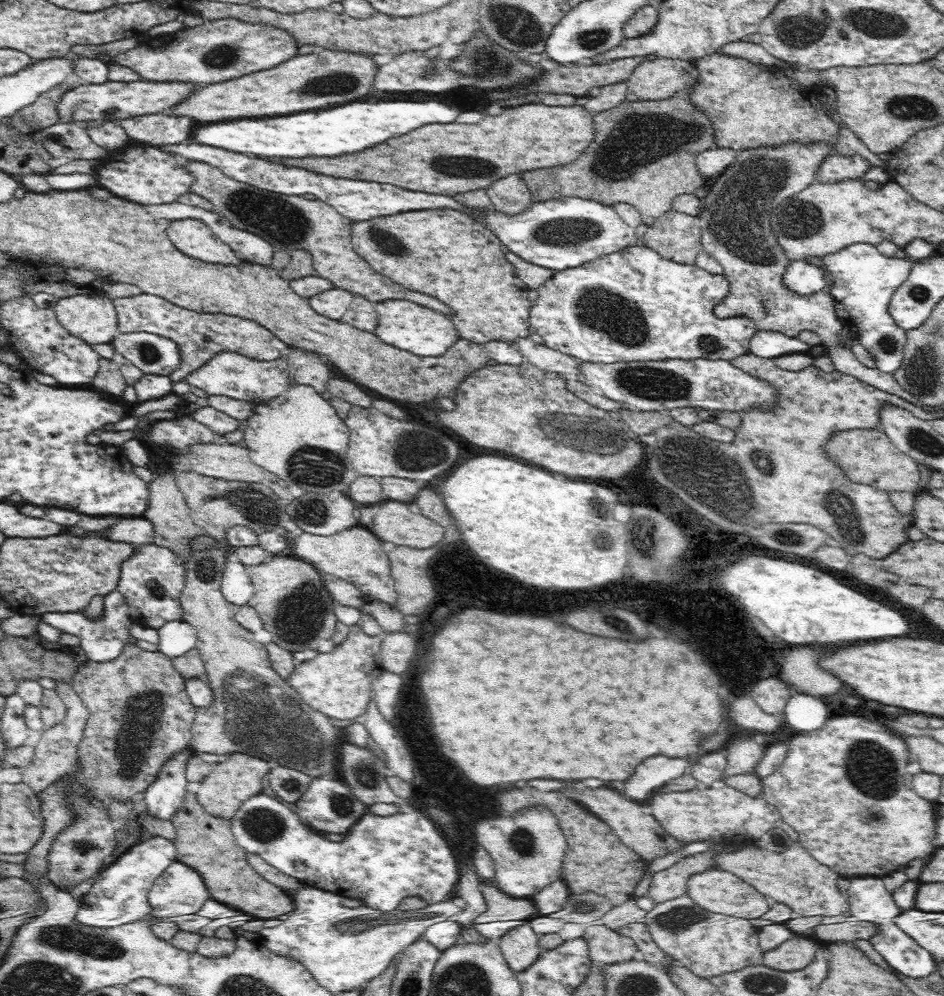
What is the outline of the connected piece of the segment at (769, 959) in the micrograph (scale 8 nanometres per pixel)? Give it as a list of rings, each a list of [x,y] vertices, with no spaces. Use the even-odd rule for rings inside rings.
[[[795,934],[778,948],[763,952],[762,965],[784,972],[806,968],[818,954],[816,945],[817,941],[813,937]]]

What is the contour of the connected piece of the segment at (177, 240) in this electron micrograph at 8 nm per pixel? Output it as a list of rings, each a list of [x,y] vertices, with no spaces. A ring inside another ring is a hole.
[[[174,220],[168,224],[165,235],[180,252],[199,261],[222,265],[240,265],[244,262],[201,220]]]

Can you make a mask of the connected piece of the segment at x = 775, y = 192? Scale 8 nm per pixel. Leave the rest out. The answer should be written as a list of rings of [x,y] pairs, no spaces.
[[[792,141],[786,145],[745,149],[738,151],[732,165],[728,165],[728,168],[718,176],[714,186],[710,188],[708,196],[702,199],[701,211],[698,214],[702,250],[720,263],[722,274],[724,278],[728,279],[729,284],[728,296],[716,305],[715,315],[720,318],[744,317],[752,319],[752,322],[756,323],[756,330],[782,332],[788,338],[801,337],[802,332],[811,330],[819,336],[821,344],[827,348],[827,355],[832,358],[838,372],[852,375],[858,380],[878,388],[878,390],[889,392],[926,409],[925,405],[916,399],[916,396],[908,394],[897,383],[893,375],[877,368],[872,369],[864,366],[854,357],[851,348],[840,346],[840,330],[845,326],[836,314],[835,302],[831,293],[820,290],[820,292],[814,292],[810,296],[800,296],[792,292],[783,282],[783,276],[787,274],[791,262],[782,247],[778,245],[777,238],[770,227],[772,209],[786,200],[790,200],[815,182],[815,176],[819,173],[820,167],[823,166],[824,160],[834,154],[835,150],[828,145],[828,142],[800,143]]]

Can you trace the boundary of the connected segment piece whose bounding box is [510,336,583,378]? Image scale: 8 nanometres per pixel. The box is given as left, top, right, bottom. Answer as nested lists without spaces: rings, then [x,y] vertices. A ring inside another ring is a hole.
[[[520,337],[510,342],[525,356],[525,360],[546,372],[571,374],[579,378],[579,366],[582,360],[548,348],[545,344],[537,344],[531,337]]]

